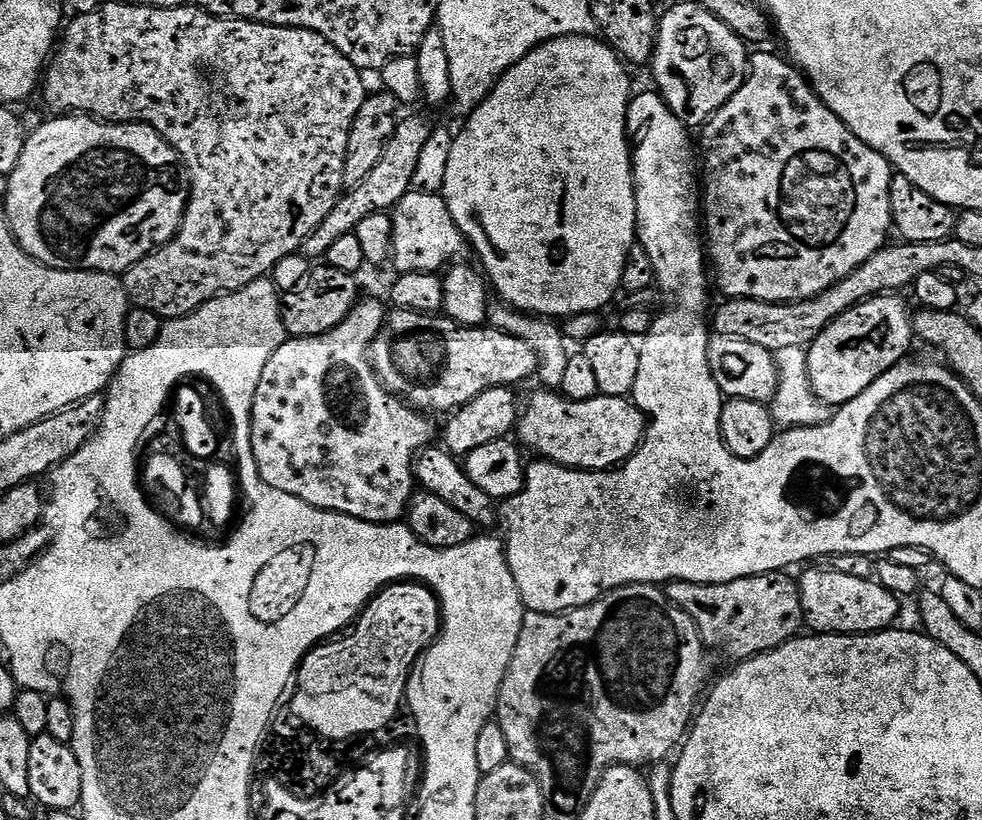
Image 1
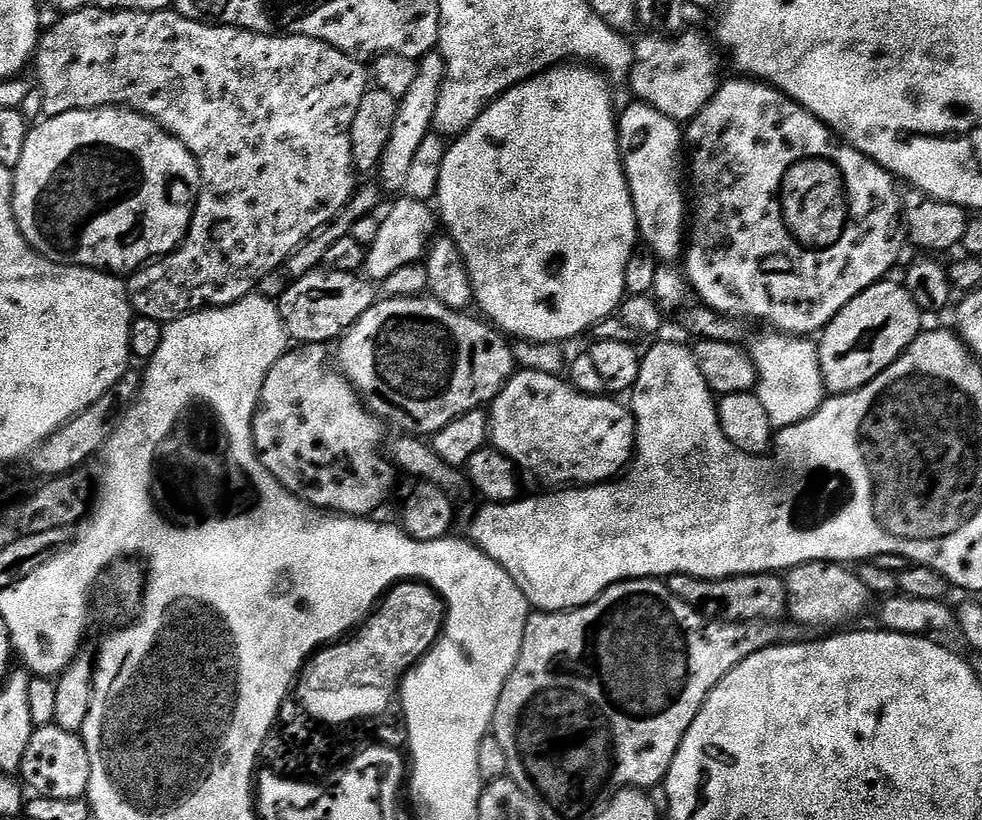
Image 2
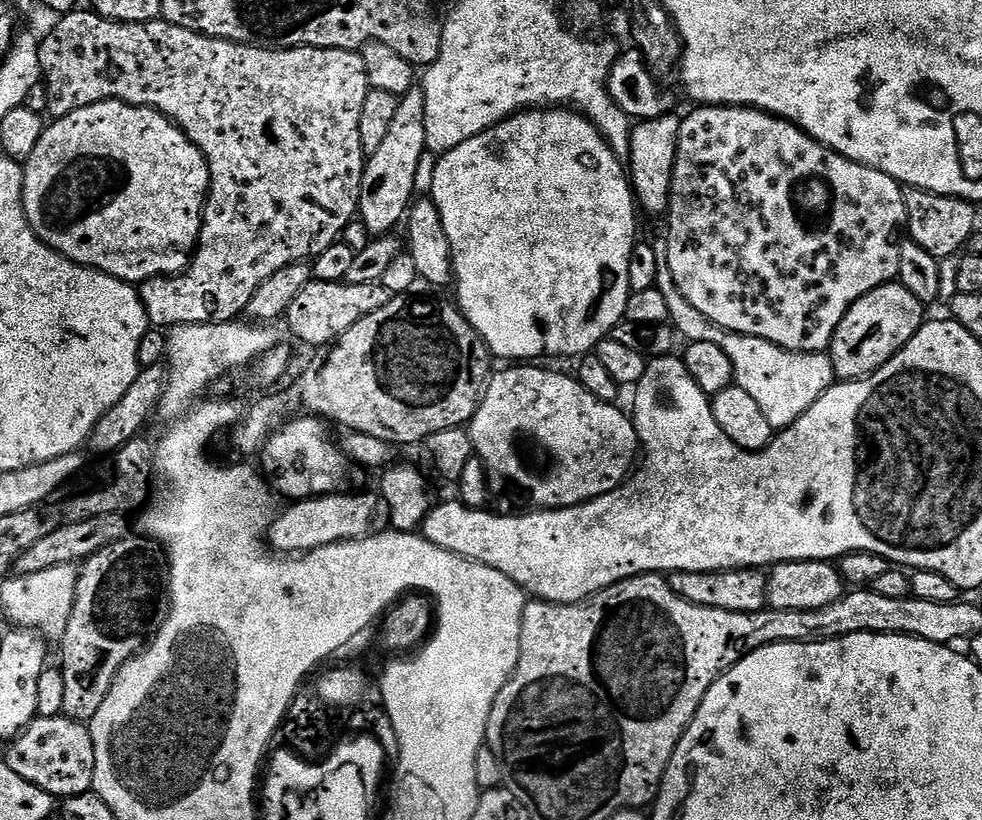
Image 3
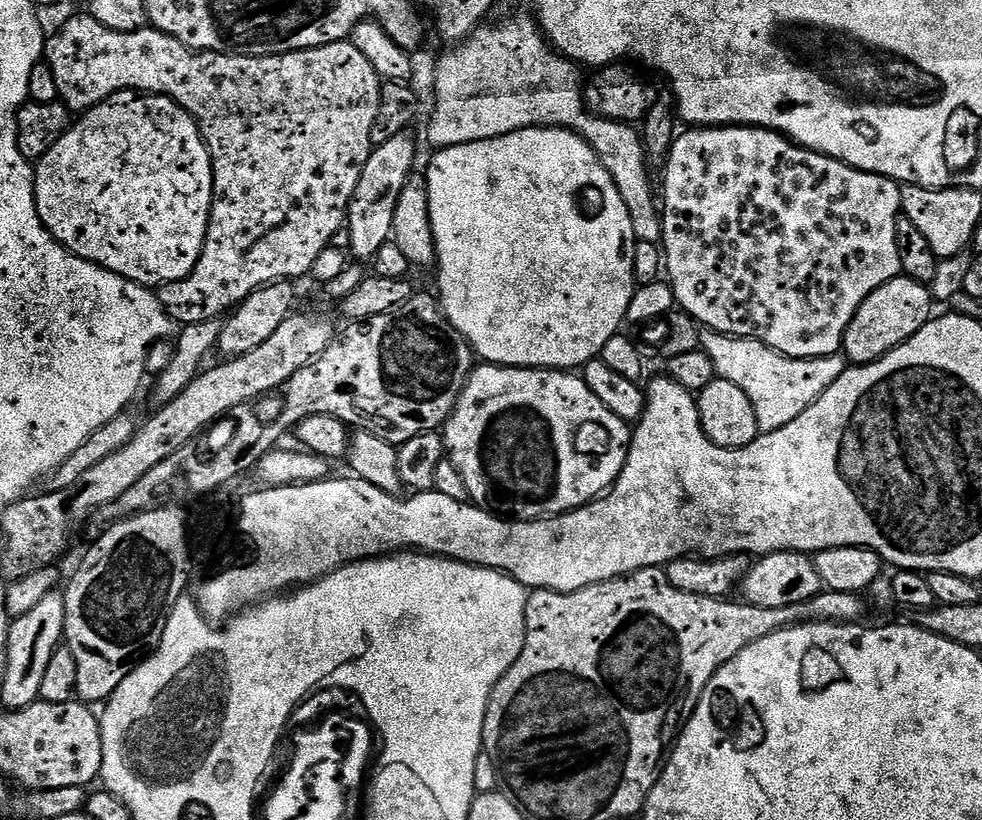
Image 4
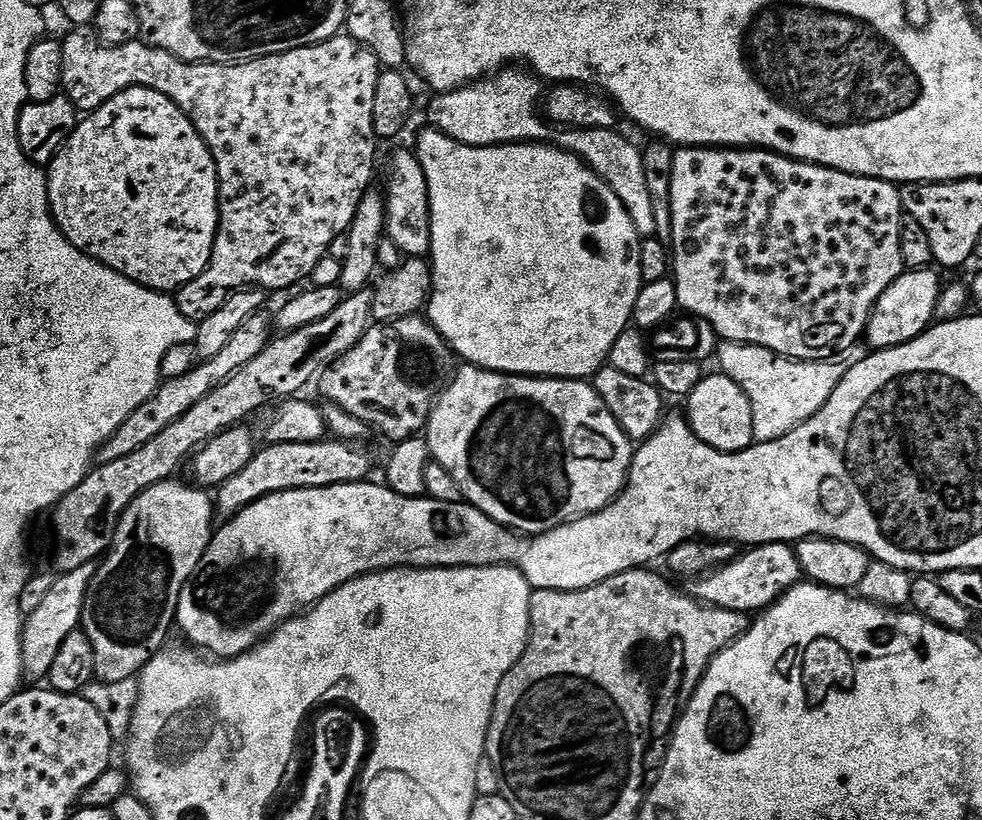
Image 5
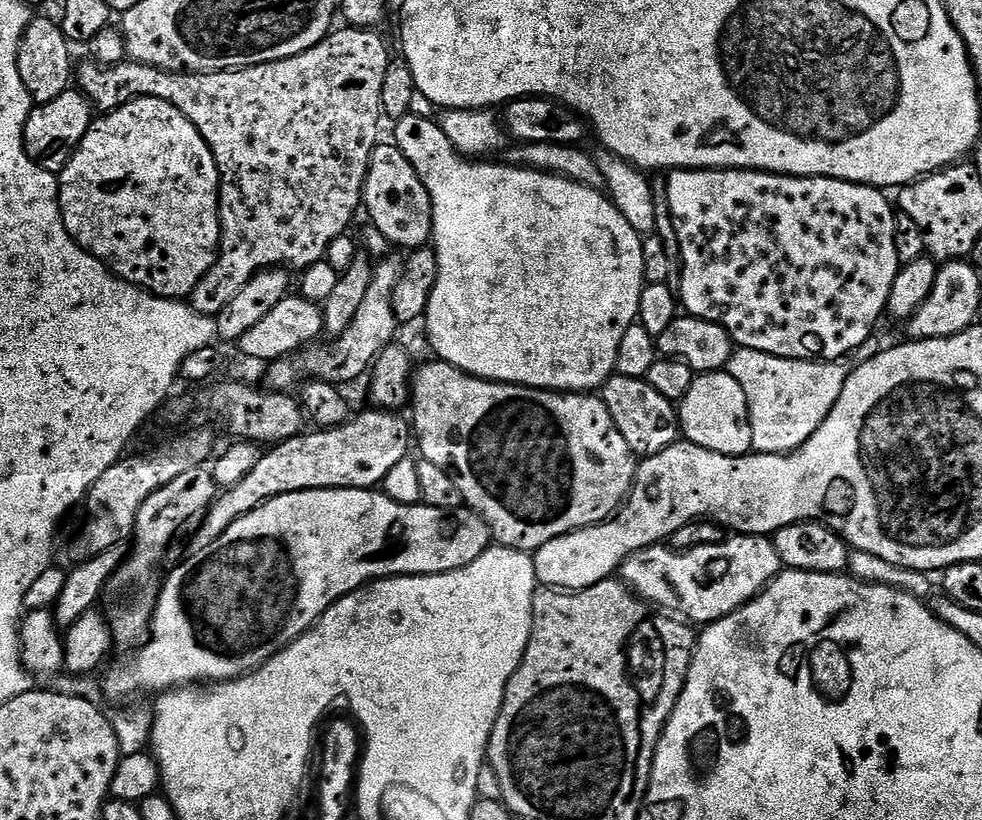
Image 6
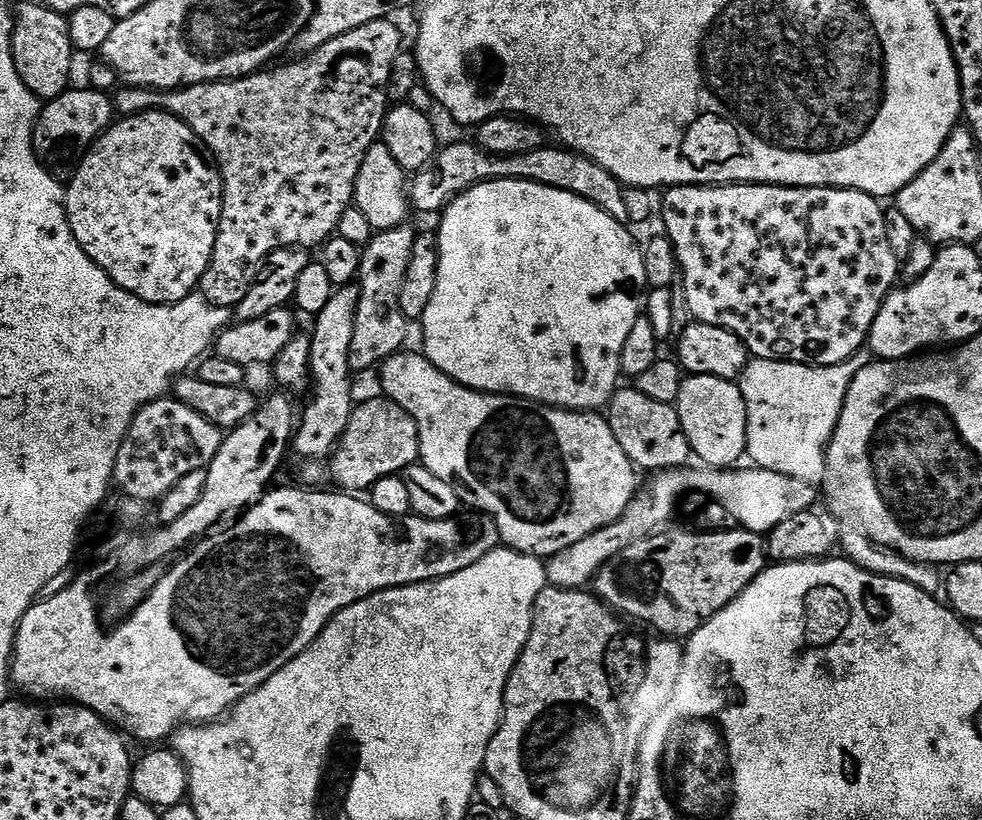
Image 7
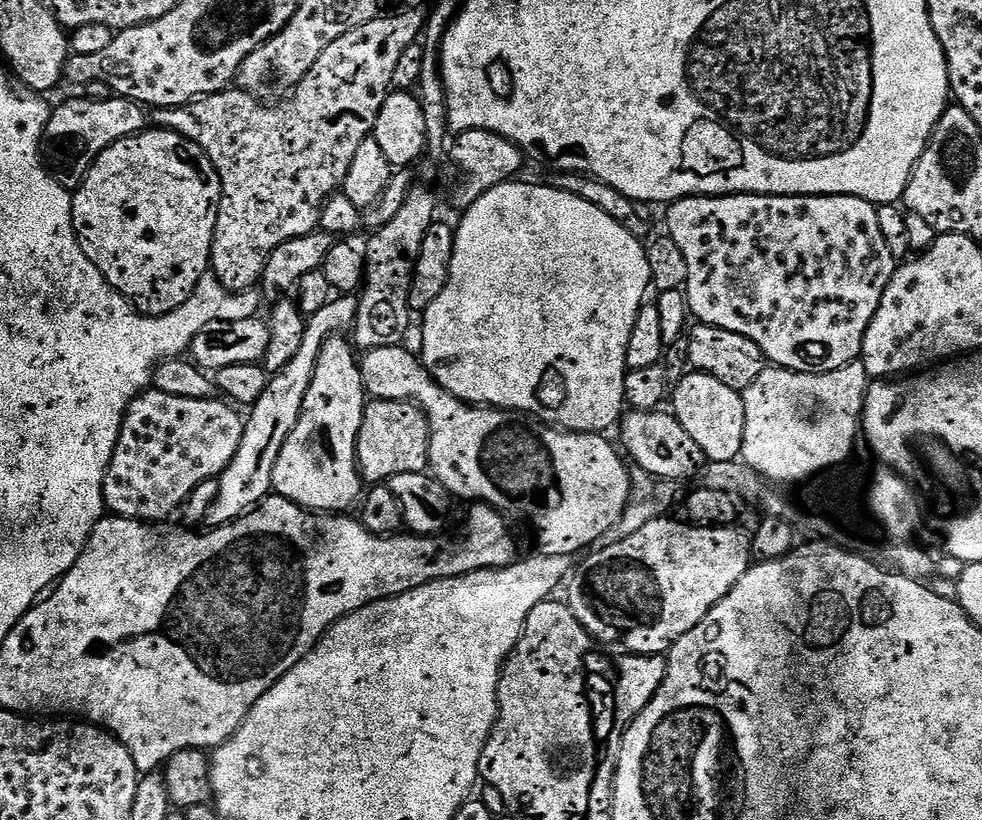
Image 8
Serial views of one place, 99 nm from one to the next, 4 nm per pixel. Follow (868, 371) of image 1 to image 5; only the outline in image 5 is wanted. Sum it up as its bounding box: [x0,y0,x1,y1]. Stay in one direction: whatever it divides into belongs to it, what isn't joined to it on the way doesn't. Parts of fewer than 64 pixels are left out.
[866,267,942,350]

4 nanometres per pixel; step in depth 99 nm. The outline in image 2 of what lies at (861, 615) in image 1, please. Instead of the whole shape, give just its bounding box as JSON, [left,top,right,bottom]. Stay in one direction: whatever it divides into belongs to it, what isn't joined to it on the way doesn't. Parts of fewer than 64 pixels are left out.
[784,560,870,626]

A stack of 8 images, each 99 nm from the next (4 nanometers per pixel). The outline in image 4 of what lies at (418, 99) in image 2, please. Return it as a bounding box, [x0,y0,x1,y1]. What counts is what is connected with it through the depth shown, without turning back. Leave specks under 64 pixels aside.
[346,130,416,261]

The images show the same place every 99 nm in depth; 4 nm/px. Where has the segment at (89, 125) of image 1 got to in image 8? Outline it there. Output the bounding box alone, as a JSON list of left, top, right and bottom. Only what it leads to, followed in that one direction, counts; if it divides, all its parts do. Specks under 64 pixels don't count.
[72,127,222,316]

